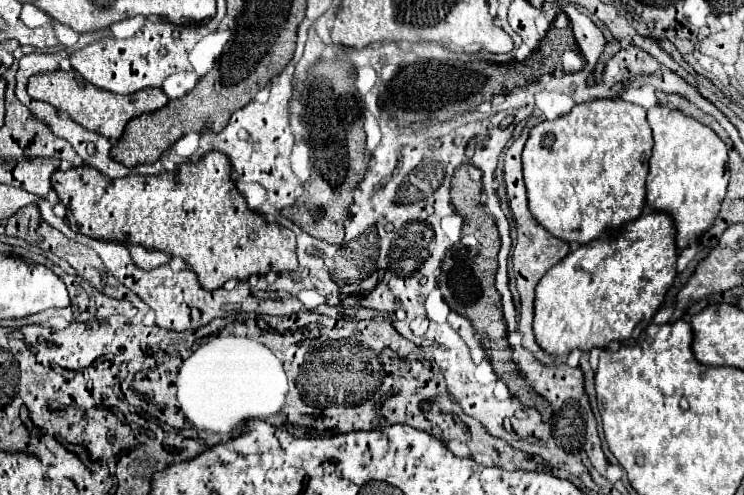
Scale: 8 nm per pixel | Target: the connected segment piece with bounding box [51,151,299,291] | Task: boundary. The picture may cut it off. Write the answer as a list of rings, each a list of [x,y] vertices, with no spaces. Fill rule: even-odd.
[[[213,151],[197,163],[183,163],[175,171],[163,171],[159,175],[127,175],[121,179],[109,179],[103,177],[97,169],[81,165],[69,171],[55,171],[51,183],[59,195],[59,201],[67,209],[65,219],[73,231],[93,239],[141,245],[145,249],[181,257],[197,273],[201,287],[207,291],[223,287],[223,283],[229,279],[241,281],[249,279],[251,275],[265,275],[269,271],[297,271],[299,265],[295,255],[295,233],[277,223],[267,223],[263,215],[251,211],[243,195],[235,189],[229,173],[229,159],[223,153]]]

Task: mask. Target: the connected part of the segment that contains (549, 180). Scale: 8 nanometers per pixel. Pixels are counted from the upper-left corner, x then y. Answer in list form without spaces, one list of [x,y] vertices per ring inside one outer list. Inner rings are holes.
[[[623,99],[579,103],[567,115],[535,125],[523,149],[523,177],[531,215],[553,237],[565,243],[587,245],[603,233],[617,235],[629,221],[635,221],[643,213],[645,177],[649,171],[651,149],[653,137],[645,109]]]

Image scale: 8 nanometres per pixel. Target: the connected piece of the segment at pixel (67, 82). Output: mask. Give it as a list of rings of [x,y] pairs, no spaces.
[[[61,69],[33,75],[29,79],[27,93],[31,99],[53,105],[57,111],[67,113],[81,127],[95,131],[111,141],[117,141],[121,137],[125,125],[133,117],[139,117],[149,111],[157,111],[169,101],[161,89],[143,89],[133,95],[117,95],[117,93],[111,93],[111,91],[105,91],[105,89],[99,89],[99,87],[87,83],[77,71],[61,71]]]

